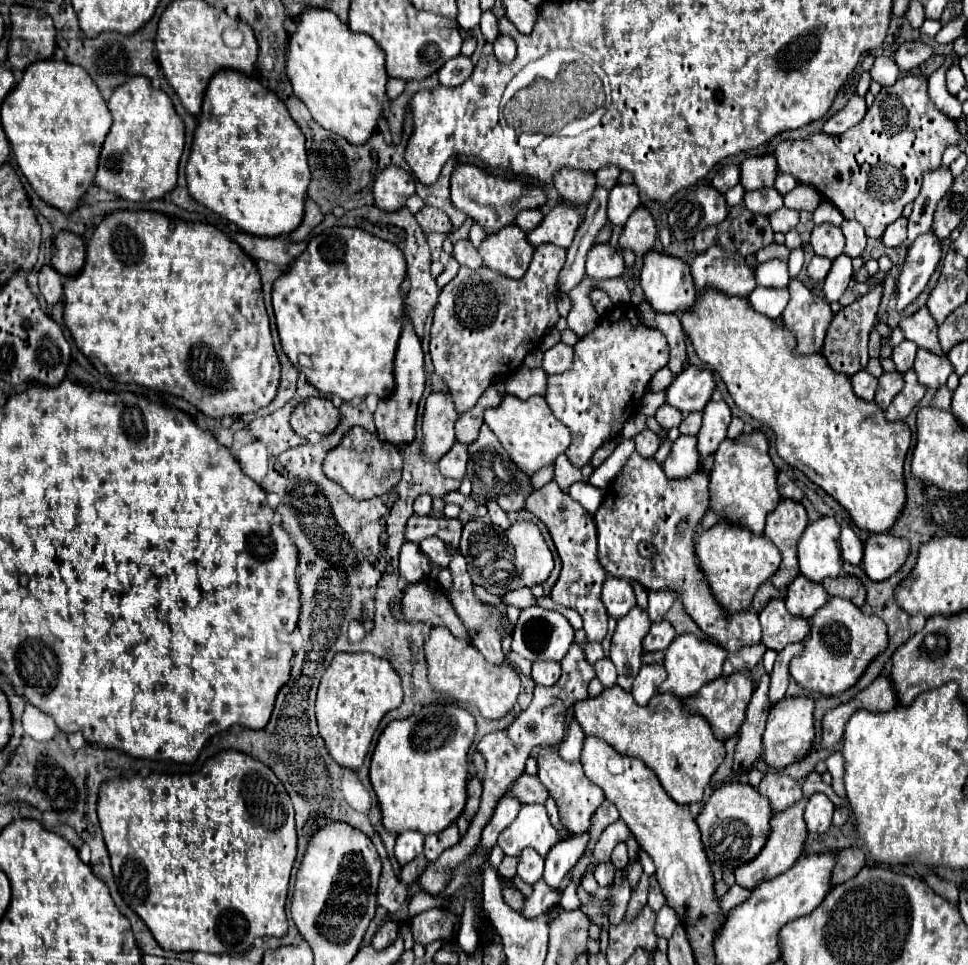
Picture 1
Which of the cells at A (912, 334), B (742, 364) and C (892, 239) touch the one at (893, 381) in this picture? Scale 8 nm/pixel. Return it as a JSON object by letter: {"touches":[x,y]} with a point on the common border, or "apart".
{"A":"apart","B":{"touches":[878,405]},"C":"apart"}

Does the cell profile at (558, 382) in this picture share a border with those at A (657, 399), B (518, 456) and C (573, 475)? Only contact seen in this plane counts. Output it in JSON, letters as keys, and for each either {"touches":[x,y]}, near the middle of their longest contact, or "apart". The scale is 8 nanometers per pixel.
{"A":{"touches":[641,400]},"B":{"touches":[560,421]},"C":{"touches":[573,463]}}

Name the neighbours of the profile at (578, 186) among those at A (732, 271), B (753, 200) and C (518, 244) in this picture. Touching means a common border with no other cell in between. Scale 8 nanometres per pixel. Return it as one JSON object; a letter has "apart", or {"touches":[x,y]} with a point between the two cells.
{"A":"apart","B":"apart","C":"apart"}

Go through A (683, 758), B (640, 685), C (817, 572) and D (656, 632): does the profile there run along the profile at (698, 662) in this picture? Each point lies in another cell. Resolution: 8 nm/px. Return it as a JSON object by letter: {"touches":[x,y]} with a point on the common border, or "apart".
{"A":{"touches":[670,695]},"B":{"touches":[665,679]},"C":"apart","D":{"touches":[671,641]}}

